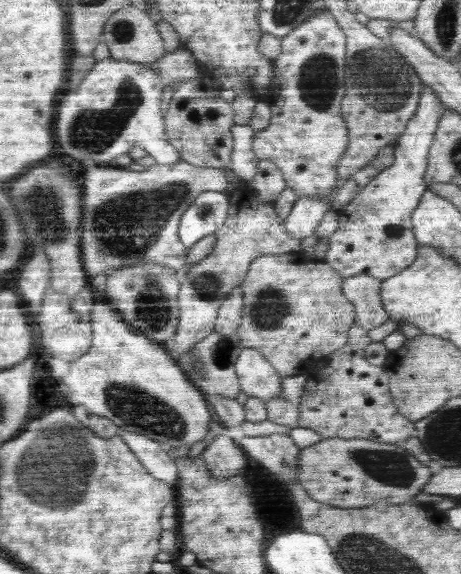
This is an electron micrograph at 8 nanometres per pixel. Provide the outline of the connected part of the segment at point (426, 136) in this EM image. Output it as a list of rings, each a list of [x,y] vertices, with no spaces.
[[[424,86],[419,109],[395,144],[395,160],[361,188],[351,202],[340,210],[336,230],[328,239],[324,261],[344,278],[363,273],[386,280],[407,269],[419,255],[419,242],[413,231],[412,214],[428,190],[424,175],[428,153],[435,141],[436,129],[443,117],[444,103],[433,88]]]

